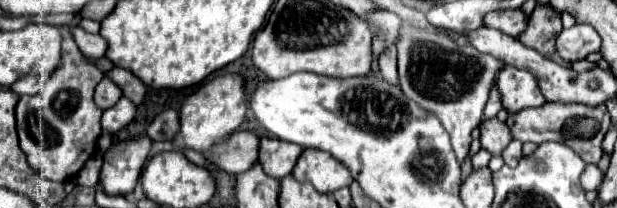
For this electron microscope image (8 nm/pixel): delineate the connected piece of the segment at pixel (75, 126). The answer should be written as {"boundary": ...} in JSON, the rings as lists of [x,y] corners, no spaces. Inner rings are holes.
{"boundary":[[[58,26],[62,32],[62,60],[60,68],[50,74],[48,82],[34,96],[20,96],[16,104],[16,128],[20,148],[28,162],[40,176],[56,182],[74,178],[80,168],[90,160],[96,150],[96,142],[102,134],[100,116],[102,110],[94,104],[94,88],[104,78],[94,64],[86,62],[78,50],[68,26]]]}

